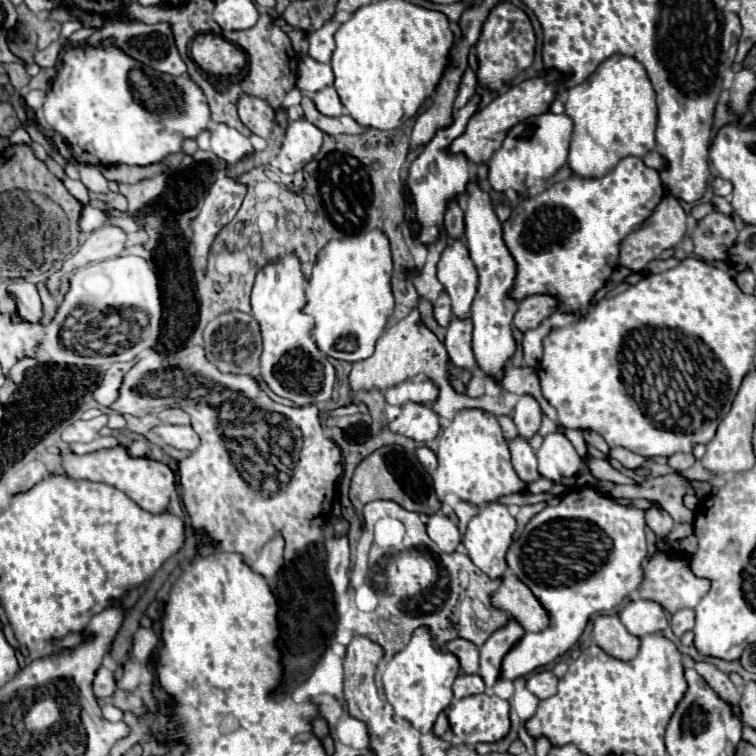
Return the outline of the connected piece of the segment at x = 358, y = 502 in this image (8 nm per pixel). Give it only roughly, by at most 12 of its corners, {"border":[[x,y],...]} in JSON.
{"border":[[379,451],[357,465],[349,499],[355,509],[389,499],[407,511],[435,513],[429,495],[415,503],[385,467]]}

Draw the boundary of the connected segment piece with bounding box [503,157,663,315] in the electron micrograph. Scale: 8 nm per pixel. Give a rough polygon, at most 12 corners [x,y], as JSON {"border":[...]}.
{"border":[[639,157],[503,223],[511,297],[585,315],[663,187]]}

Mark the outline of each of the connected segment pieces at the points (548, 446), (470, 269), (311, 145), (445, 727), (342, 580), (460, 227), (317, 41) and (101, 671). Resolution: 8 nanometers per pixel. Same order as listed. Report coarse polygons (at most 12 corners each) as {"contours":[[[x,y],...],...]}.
{"contours":[[[563,433],[545,437],[539,473],[551,481],[581,469],[581,457]],[[463,241],[441,255],[437,277],[455,317],[471,317],[477,269]],[[309,121],[289,123],[277,161],[293,173],[321,149],[323,133]],[[441,711],[433,733],[443,741],[453,739],[447,713]],[[329,537],[327,575],[337,595],[349,589],[347,537]],[[459,203],[447,205],[443,225],[449,239],[463,239]],[[339,23],[309,33],[309,55],[329,63]],[[99,667],[93,693],[97,697],[111,697],[117,689],[115,673]]]}

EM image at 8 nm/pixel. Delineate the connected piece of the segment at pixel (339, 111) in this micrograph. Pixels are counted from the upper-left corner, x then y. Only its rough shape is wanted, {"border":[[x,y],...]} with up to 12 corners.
{"border":[[335,87],[313,95],[319,113],[327,117],[343,115],[343,105]]}

